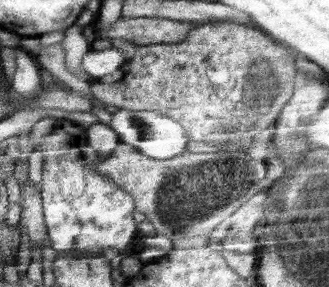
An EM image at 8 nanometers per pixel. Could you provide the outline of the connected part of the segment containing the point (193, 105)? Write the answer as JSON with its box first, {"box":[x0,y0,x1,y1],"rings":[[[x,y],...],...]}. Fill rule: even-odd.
{"box":[90,23,299,152],"rings":[[[240,23],[201,24],[190,32],[189,40],[184,42],[140,47],[142,50],[134,53],[136,58],[123,63],[118,72],[90,84],[90,91],[96,100],[118,109],[153,110],[170,116],[186,126],[187,137],[196,140],[196,144],[208,144],[222,152],[244,152],[244,148],[248,148],[256,138],[262,138],[262,132],[274,124],[274,118],[284,106],[288,106],[295,93],[294,82],[299,69],[292,64],[291,49],[276,42],[260,28]],[[150,54],[154,54],[155,60],[144,64],[144,56]]]}

